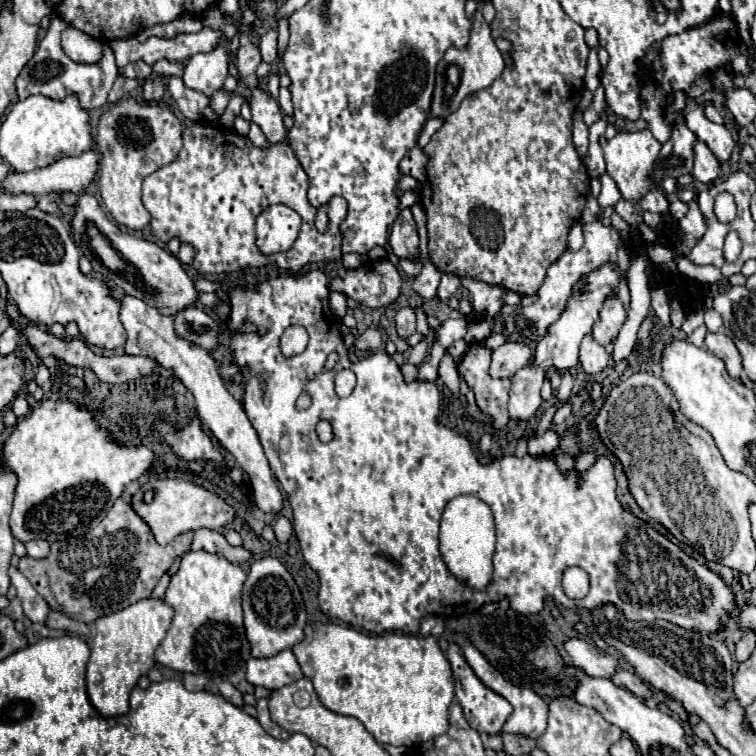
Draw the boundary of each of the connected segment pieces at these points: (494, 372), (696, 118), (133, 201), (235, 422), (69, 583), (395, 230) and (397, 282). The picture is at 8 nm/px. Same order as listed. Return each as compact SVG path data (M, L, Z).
M518 341L504 343L492 353L492 363L490 363L490 377L492 379L504 379L512 377L518 369L528 365L532 351Z
M688 97L688 113L684 115L684 119L686 119L688 129L712 149L712 153L718 157L720 163L730 159L730 155L736 147L732 133L724 125L716 125L712 121L708 121L704 117L702 109L698 109L694 99L690 99L690 97Z
M124 97L114 103L98 121L96 149L102 155L98 169L100 195L110 215L128 229L140 231L150 223L150 213L142 205L142 179L176 159L182 145L182 123L174 111L162 103L140 103Z
M130 295L120 299L120 303L122 303L120 321L124 323L124 329L128 333L128 341L124 345L126 355L146 355L174 371L174 375L196 397L196 411L200 419L210 427L214 437L234 455L238 465L250 475L256 507L262 511L278 513L282 509L282 495L276 487L274 475L270 473L268 459L262 451L262 445L258 441L258 435L252 423L244 413L244 407L226 391L226 385L216 371L216 361L208 353L204 353L204 349L196 349L196 345L188 345L188 341L180 339L174 333L174 327L172 327L174 317L164 317L156 309L144 305L144 301Z
M118 499L108 511L108 517L92 529L86 537L70 537L50 545L50 553L44 559L22 557L18 569L34 589L46 599L46 603L66 613L68 617L84 623L124 609L140 599L152 595L160 577L168 571L172 561L188 551L192 543L192 531L180 533L172 543L158 545L148 523L134 511L130 501Z
M402 209L398 219L394 221L388 237L390 249L394 251L396 257L400 259L420 259L420 249L418 249L418 231L416 223L412 217L410 209Z
M366 261L358 269L346 271L344 279L336 277L330 281L332 291L342 291L364 307L388 307L400 295L402 277L398 269L388 261Z

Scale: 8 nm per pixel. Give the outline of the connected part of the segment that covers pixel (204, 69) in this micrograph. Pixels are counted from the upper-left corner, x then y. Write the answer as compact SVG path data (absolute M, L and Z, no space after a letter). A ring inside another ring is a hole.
M220 41L216 49L192 55L182 79L190 89L202 91L204 95L212 97L212 93L218 91L224 79L228 77L228 67L230 67L228 45L226 41Z

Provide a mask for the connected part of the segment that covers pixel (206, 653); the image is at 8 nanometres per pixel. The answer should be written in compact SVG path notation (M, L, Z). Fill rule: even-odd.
M204 551L186 553L164 595L164 601L174 609L174 619L154 659L174 671L188 671L208 679L226 679L238 669L244 669L246 661L252 657L240 597L244 581L246 571L224 557Z

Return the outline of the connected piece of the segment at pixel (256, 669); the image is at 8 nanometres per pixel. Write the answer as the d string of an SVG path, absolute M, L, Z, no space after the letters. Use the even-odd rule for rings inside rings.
M284 649L276 657L268 659L250 659L246 669L246 679L252 685L262 685L266 689L280 689L302 677L302 669L292 649Z

